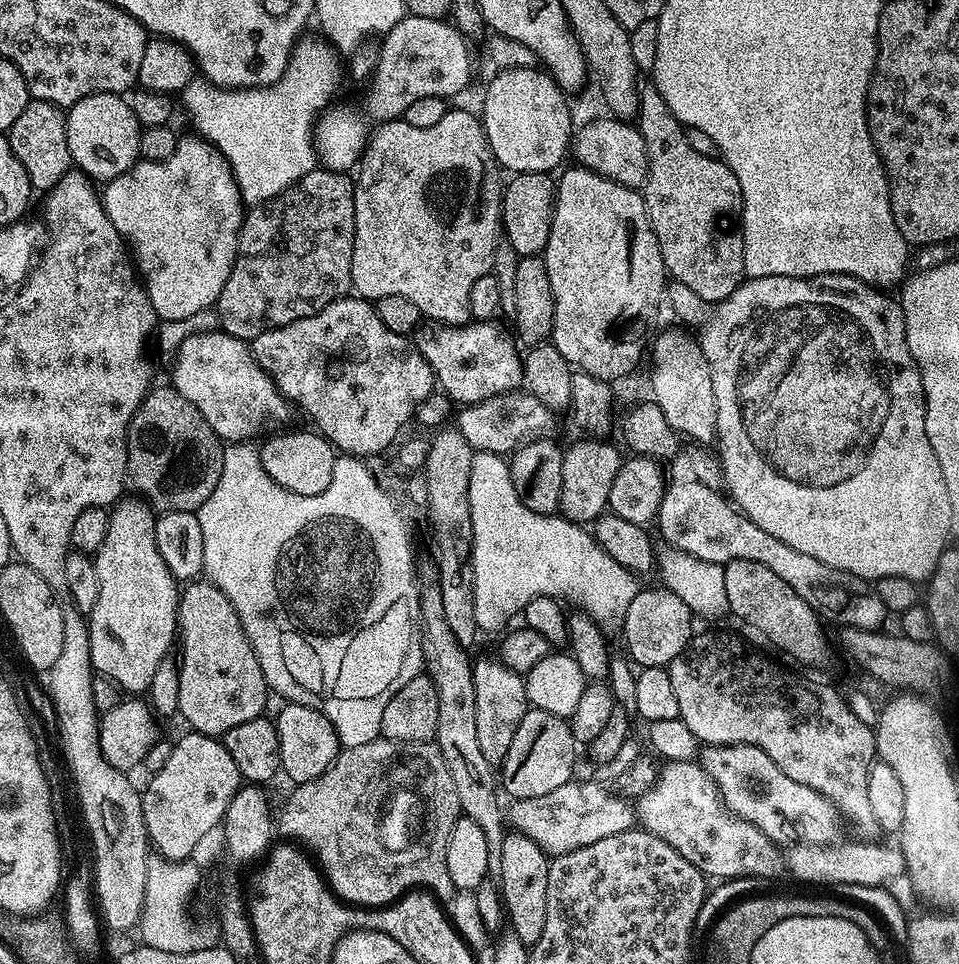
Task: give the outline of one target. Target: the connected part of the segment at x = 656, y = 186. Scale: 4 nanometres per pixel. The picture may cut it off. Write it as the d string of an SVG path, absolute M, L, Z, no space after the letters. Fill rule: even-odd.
M640 78L637 79L638 86L638 110L636 111L636 119L634 121L637 128L640 129L642 138L646 142L646 154L648 155L648 177L644 179L644 187L642 195L644 198L644 205L646 206L646 214L650 226L654 230L654 234L658 238L658 250L662 250L662 262L664 263L664 271L673 281L682 283L688 286L690 290L694 290L698 297L706 300L725 300L730 294L734 294L734 290L740 284L743 284L746 277L744 275L744 237L741 229L732 221L732 215L741 211L742 205L740 199L742 198L742 186L738 186L738 178L734 178L734 174L728 169L727 164L723 159L716 156L707 156L706 154L698 154L698 150L694 150L686 142L686 134L684 133L684 125L679 120L674 118L674 114L670 110L670 106L666 106L666 102L658 94L656 85L652 83L651 79Z

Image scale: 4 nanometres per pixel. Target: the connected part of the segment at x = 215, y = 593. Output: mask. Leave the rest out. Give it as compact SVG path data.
M200 578L189 583L181 591L178 636L181 641L184 639L184 654L180 656L178 712L181 717L184 715L187 727L191 731L220 738L224 733L234 730L234 726L242 726L242 722L250 722L265 715L264 707L268 704L270 689L262 674L262 666L246 638L246 630L242 630L238 610L232 605L230 598L226 598L226 594L218 590L216 584Z

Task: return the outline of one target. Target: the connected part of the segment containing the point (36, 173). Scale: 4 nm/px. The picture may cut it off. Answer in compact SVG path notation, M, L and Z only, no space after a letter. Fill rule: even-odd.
M29 99L26 110L22 110L18 122L8 128L6 135L18 162L22 162L33 189L50 190L73 167L66 112L55 104Z

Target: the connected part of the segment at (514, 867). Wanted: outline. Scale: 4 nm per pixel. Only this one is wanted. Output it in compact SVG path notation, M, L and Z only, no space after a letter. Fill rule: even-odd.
M513 831L505 835L500 847L502 870L498 877L498 892L502 897L502 908L510 930L526 946L531 946L542 938L542 926L546 926L546 878L548 877L549 857L534 841L522 833Z

